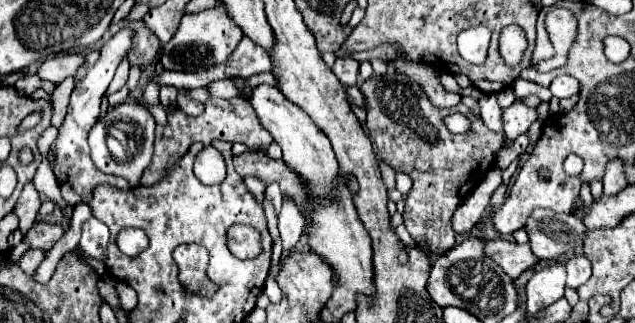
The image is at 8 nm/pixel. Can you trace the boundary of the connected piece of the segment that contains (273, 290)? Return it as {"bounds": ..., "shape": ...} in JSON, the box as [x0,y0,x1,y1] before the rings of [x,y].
{"bounds":[263,278,282,303],"shape":[[[272,278],[266,279],[263,292],[267,294],[271,303],[279,303],[282,299],[282,292],[276,281]]]}

